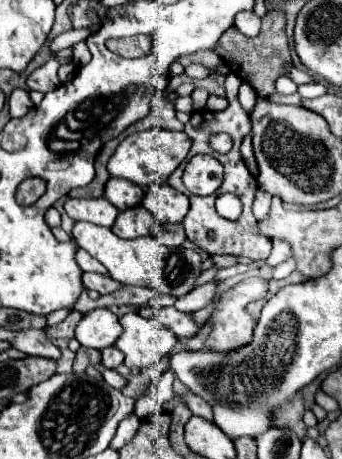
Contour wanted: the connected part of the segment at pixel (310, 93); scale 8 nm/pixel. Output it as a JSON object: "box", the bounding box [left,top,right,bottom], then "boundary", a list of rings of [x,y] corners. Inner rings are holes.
{"box":[298,83,326,97],"boundary":[[[310,83],[310,85],[298,85],[298,93],[302,97],[320,97],[326,93],[324,83]]]}

